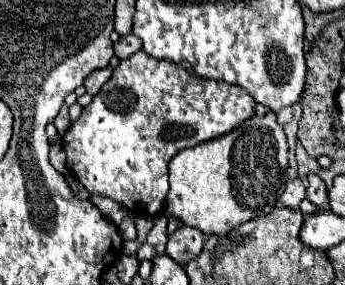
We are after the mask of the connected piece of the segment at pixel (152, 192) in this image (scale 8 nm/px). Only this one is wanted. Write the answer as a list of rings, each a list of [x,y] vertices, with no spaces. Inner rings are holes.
[[[141,49],[113,69],[111,79],[63,135],[67,165],[91,195],[109,197],[135,215],[155,217],[163,211],[169,193],[169,161],[181,149],[195,147],[197,143],[215,139],[239,127],[253,115],[253,105],[255,101],[241,87],[193,77],[189,75],[189,67],[185,63],[175,65],[167,59],[159,61]]]

